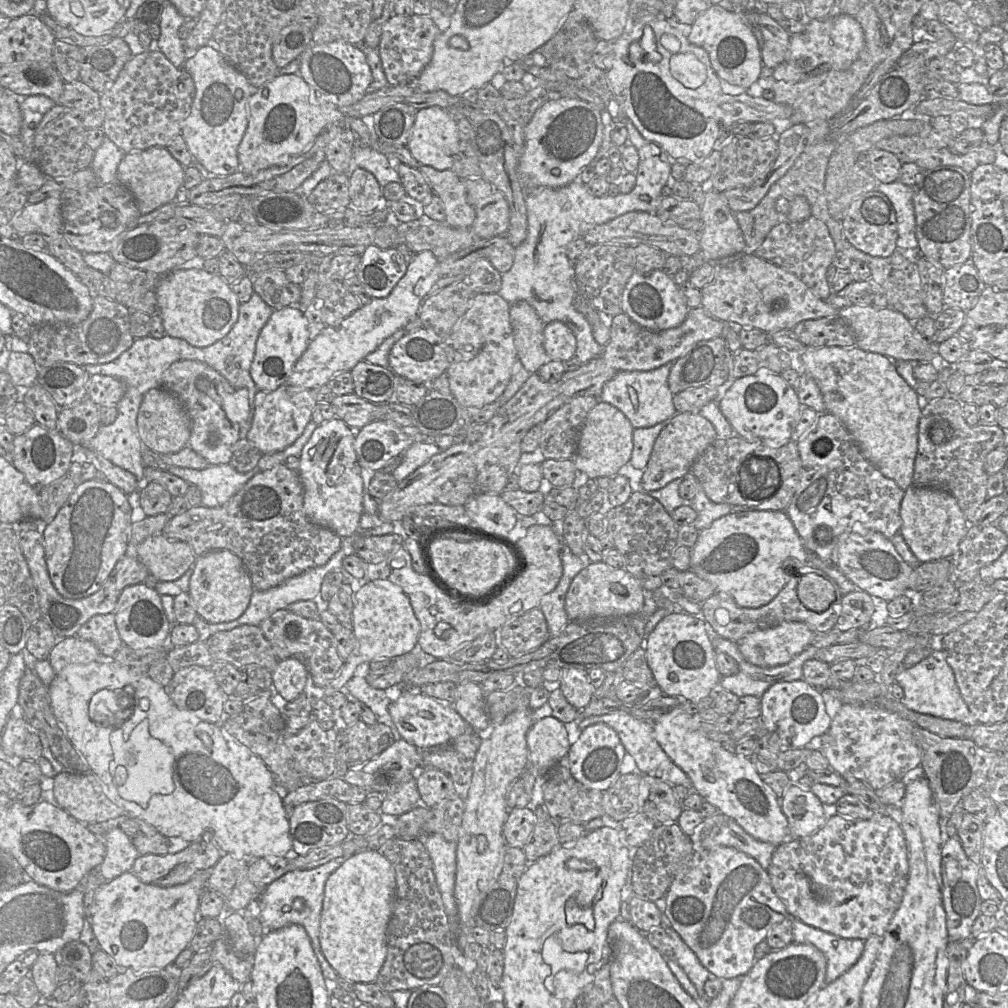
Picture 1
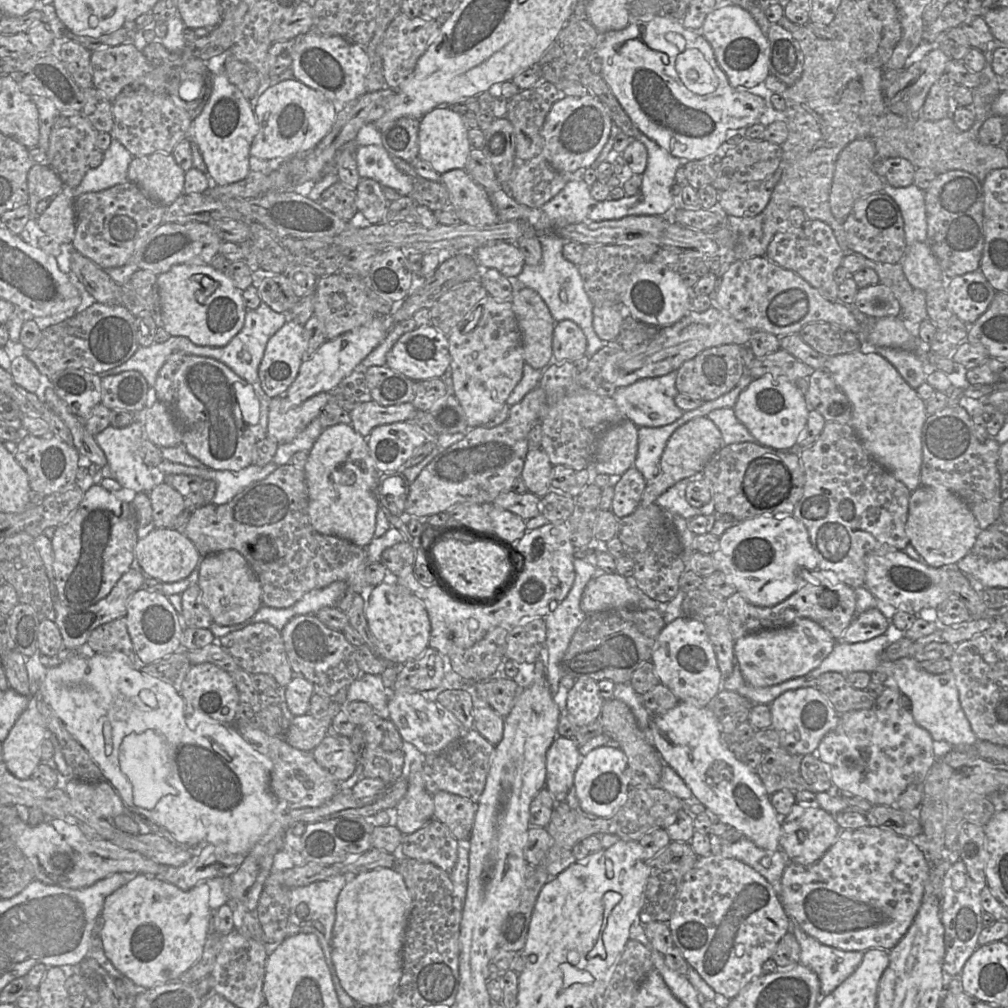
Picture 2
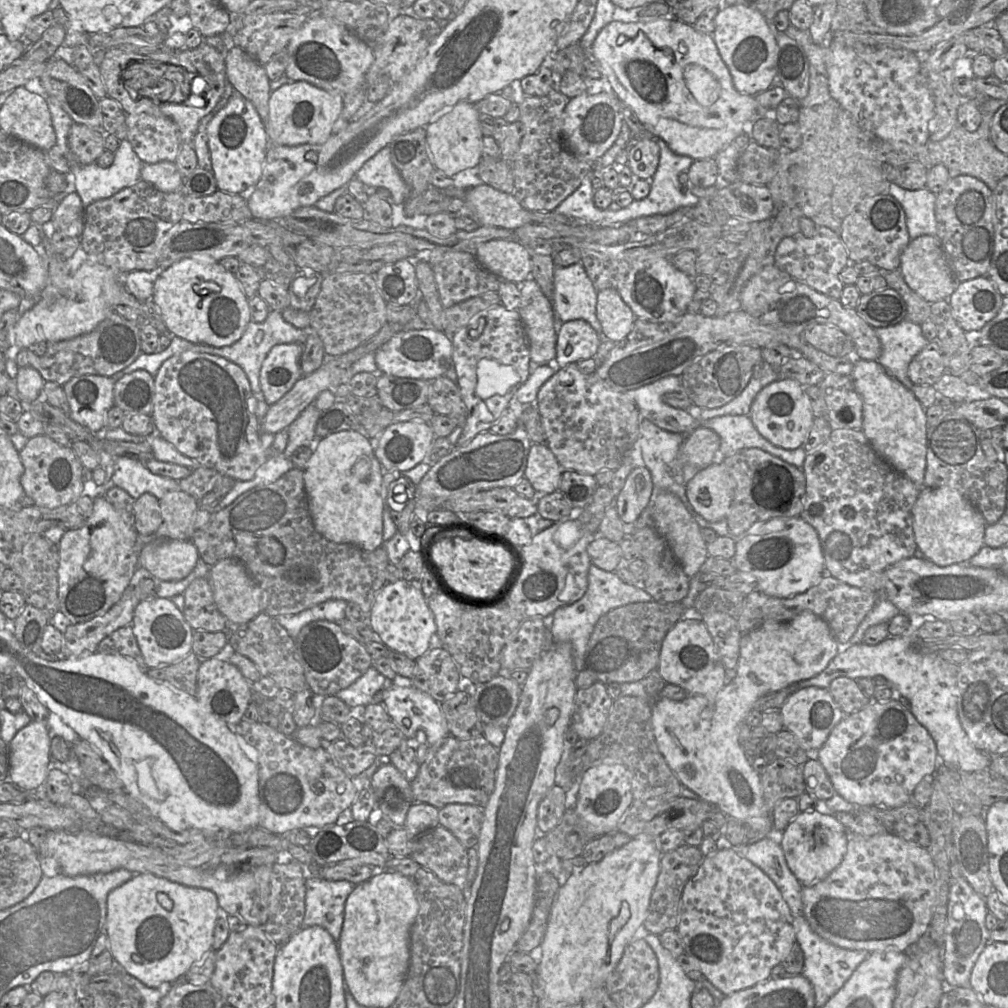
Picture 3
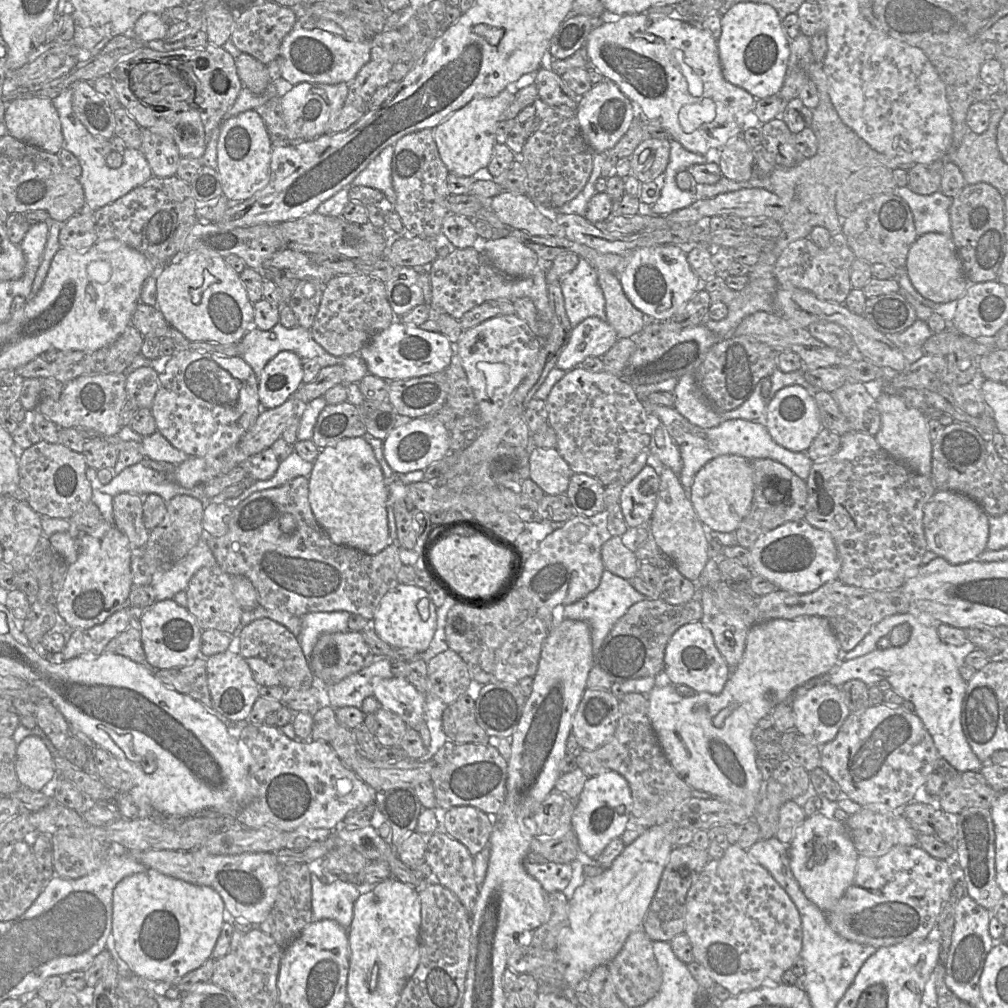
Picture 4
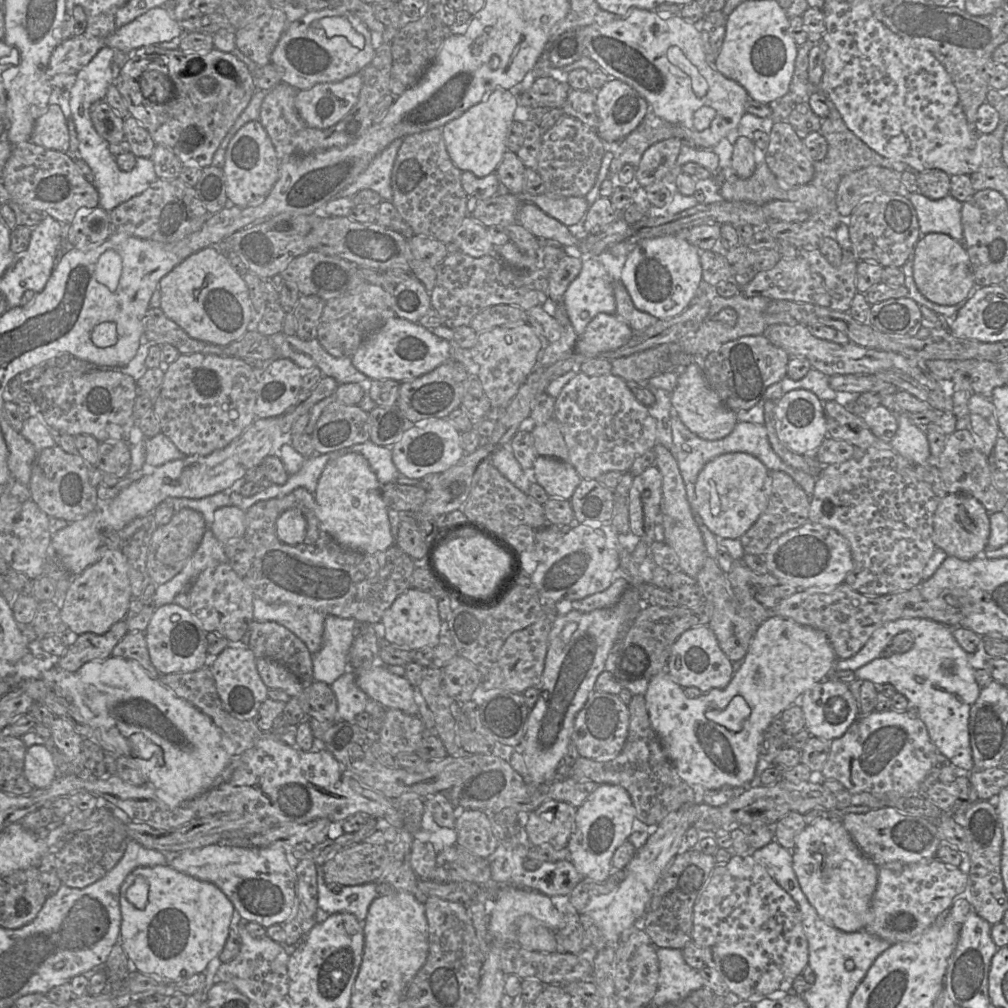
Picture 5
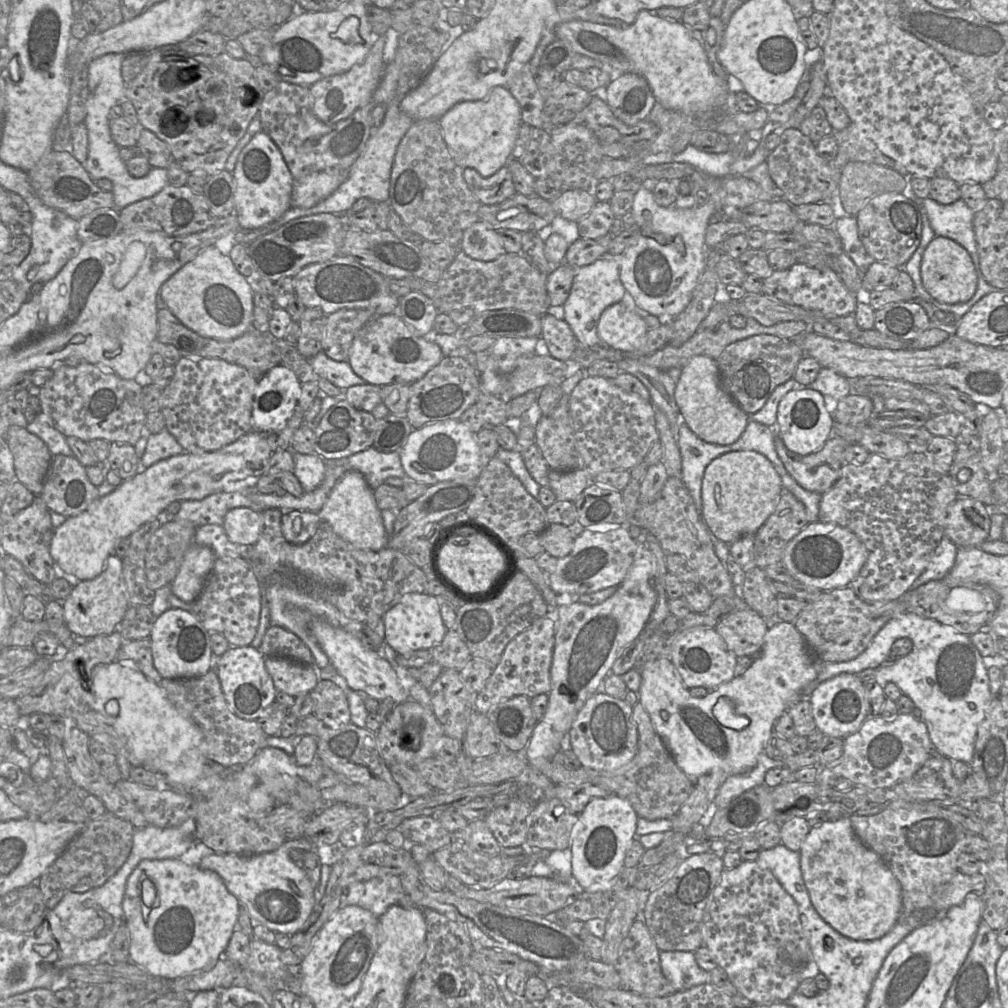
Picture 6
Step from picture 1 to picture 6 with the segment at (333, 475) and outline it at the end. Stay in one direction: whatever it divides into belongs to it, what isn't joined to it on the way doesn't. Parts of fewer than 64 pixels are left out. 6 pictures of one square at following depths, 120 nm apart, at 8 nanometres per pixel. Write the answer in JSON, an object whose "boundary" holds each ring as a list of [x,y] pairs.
{"boundary":[[[357,471],[346,472],[337,481],[317,514],[337,535],[358,549],[378,551],[389,546],[390,536],[386,533],[373,490]]]}

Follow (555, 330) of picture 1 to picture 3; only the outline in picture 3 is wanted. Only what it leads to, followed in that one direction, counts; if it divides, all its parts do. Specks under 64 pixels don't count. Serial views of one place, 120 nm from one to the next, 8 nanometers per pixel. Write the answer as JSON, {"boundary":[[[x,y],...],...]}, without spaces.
{"boundary":[[[583,319],[559,322],[556,360],[560,368],[582,359],[593,358],[601,340],[593,327]]]}

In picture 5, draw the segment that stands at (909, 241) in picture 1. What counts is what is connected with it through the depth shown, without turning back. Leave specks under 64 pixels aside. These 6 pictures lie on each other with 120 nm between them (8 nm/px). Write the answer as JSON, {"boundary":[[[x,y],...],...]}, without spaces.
{"boundary":[[[908,192],[908,200],[916,210],[922,236],[929,233],[943,233],[963,243],[962,203],[951,195],[939,200],[931,200],[918,192]]]}

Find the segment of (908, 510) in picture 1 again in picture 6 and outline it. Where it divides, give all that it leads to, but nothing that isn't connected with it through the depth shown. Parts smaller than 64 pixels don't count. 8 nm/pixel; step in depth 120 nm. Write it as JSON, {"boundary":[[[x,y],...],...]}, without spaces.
{"boundary":[[[958,497],[948,508],[944,535],[958,547],[980,547],[989,538],[991,517],[985,505]]]}

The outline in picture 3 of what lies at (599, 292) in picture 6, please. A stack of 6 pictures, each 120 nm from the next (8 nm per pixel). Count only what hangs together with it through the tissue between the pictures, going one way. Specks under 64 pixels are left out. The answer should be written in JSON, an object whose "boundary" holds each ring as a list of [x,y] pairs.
{"boundary":[[[581,262],[566,267],[555,265],[552,306],[557,319],[560,322],[577,319],[587,321],[597,332],[602,342],[607,339],[596,315],[597,293],[598,291],[594,288]]]}

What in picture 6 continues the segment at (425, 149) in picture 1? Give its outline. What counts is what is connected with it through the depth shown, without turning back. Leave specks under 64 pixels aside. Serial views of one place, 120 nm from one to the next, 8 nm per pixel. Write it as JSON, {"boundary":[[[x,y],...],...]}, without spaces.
{"boundary":[[[496,86],[482,100],[462,101],[454,105],[439,119],[443,139],[455,163],[463,169],[475,169],[487,178],[506,166],[512,158],[512,151],[522,124],[521,108],[507,87]]]}

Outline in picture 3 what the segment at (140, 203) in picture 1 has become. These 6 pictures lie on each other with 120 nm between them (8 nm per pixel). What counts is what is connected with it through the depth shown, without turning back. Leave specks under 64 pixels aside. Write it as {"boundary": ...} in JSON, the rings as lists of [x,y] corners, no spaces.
{"boundary":[[[169,161],[143,164],[141,168],[141,180],[165,193],[182,190],[183,179],[176,164]]]}

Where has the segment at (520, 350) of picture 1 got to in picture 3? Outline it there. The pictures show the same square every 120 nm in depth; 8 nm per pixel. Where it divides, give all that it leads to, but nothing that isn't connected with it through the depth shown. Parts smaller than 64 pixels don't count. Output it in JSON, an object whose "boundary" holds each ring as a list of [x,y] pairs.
{"boundary":[[[530,276],[516,283],[521,292],[518,313],[524,324],[530,343],[530,359],[533,365],[545,365],[556,357],[559,320],[552,302]]]}

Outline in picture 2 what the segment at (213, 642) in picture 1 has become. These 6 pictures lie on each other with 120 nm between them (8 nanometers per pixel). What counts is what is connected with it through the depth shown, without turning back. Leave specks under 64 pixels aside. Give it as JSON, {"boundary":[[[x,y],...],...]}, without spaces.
{"boundary":[[[268,623],[248,624],[242,629],[218,638],[217,643],[233,657],[239,668],[250,674],[263,673],[272,676],[280,689],[284,689],[294,676],[288,661],[281,631]]]}

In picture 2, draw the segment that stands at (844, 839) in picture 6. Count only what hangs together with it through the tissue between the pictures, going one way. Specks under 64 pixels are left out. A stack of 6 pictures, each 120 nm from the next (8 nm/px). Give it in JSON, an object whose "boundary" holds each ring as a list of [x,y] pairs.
{"boundary":[[[795,803],[788,815],[781,817],[780,849],[788,861],[810,865],[818,861],[837,841],[842,828],[835,818],[820,807],[804,807]]]}

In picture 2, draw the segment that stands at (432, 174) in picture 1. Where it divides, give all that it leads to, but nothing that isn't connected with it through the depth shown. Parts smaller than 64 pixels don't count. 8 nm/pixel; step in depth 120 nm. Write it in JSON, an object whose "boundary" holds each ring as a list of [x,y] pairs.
{"boundary":[[[452,169],[440,176],[440,183],[448,191],[454,212],[462,223],[485,226],[499,222],[489,193],[464,169]]]}

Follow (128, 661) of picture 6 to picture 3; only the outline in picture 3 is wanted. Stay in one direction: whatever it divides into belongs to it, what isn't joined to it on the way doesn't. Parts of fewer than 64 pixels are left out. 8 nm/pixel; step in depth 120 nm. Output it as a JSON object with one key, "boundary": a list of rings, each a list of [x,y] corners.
{"boundary":[[[131,625],[121,627],[101,640],[97,651],[133,658],[142,670],[149,669],[145,664]]]}

